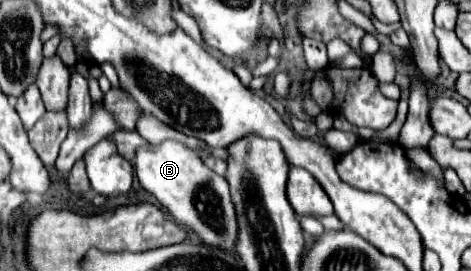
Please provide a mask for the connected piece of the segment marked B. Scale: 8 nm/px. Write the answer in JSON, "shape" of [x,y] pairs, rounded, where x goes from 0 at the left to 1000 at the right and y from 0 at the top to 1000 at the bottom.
{"shape":[[[357,513],[344,535],[314,535],[293,550],[285,624],[297,683],[318,720],[327,720],[344,764],[357,771],[378,830],[395,838],[395,852],[416,860],[420,882],[437,904],[471,911],[476,926],[501,934],[505,808],[484,668],[437,616],[416,565],[399,557],[399,542],[391,542],[386,528]]]}

